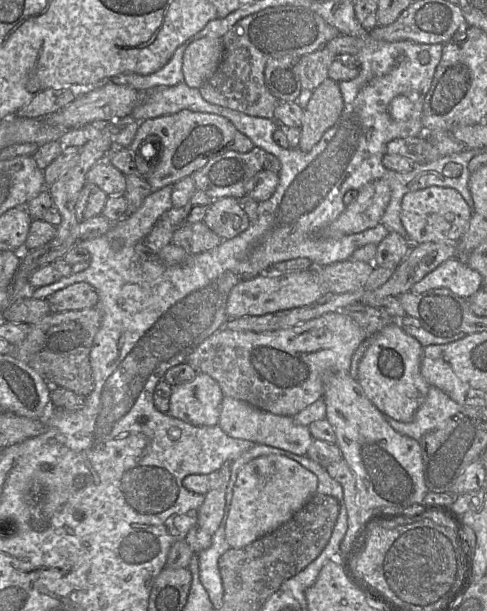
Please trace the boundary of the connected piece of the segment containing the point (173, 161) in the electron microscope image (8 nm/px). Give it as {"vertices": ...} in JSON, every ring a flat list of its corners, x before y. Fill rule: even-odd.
{"vertices":[[190,110,140,121,137,133,128,147,134,160,137,150,140,149,140,153,146,155,145,150,148,146,156,147,154,169,147,178,152,192,191,176,211,159,226,152,247,153,255,147,253,142,225,117]]}

